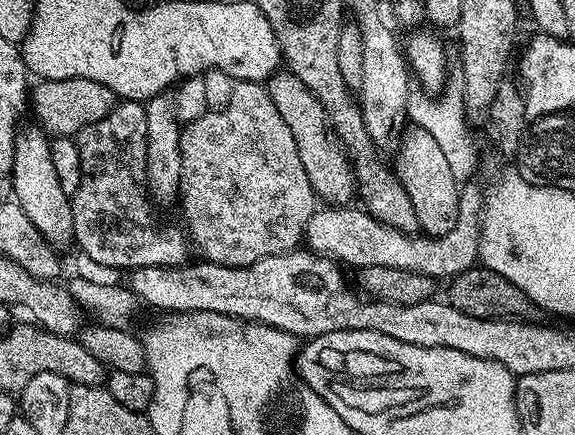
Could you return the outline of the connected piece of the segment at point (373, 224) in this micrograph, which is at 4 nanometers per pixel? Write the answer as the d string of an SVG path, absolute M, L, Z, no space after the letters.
M465 185L460 192L458 220L454 220L454 228L442 238L403 234L382 224L363 208L320 208L304 229L303 241L313 254L322 254L345 267L402 268L406 272L425 274L433 280L452 280L477 265L485 197L483 189L480 191L476 186Z

